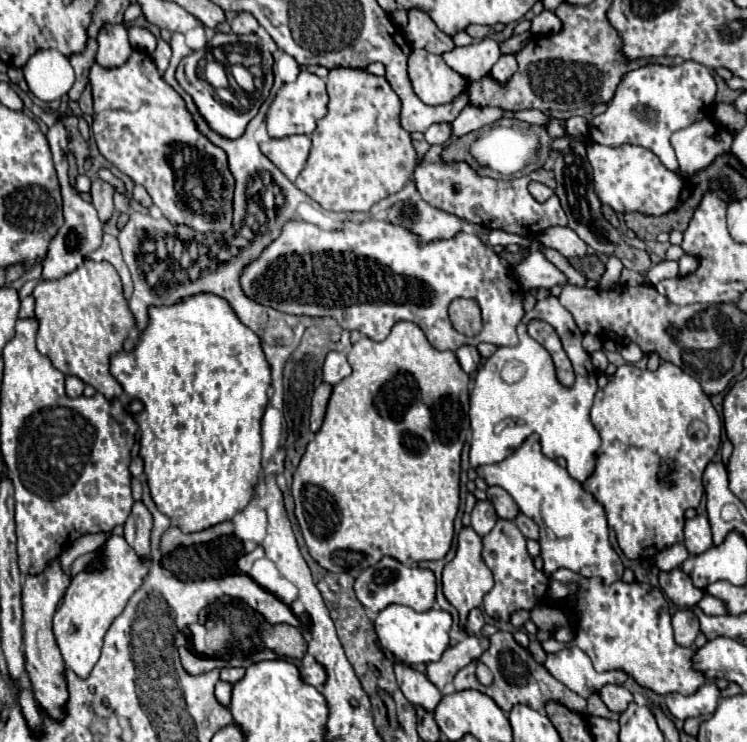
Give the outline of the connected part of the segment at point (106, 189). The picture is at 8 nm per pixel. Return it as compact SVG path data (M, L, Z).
M96 179L92 181L92 189L90 189L90 195L92 195L92 205L96 207L98 211L98 217L102 223L106 223L114 211L114 205L112 205L112 185L102 181L102 179Z

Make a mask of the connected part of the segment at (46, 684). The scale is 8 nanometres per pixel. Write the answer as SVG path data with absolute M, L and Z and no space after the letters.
M58 559L50 561L44 573L36 577L30 575L24 577L24 585L22 585L26 671L30 675L38 705L44 709L48 717L54 717L54 721L62 721L62 709L66 709L66 701L68 701L68 685L66 685L66 665L62 661L56 639L52 635L52 617L68 585L70 585L70 577L60 569Z

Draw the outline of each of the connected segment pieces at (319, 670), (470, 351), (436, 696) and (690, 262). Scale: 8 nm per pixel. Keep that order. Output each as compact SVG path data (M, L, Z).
M314 663L314 665L310 665L310 667L300 667L300 677L302 677L302 681L306 681L308 685L314 685L316 689L320 689L320 687L324 685L324 681L326 681L326 671L324 671L322 665Z
M464 345L464 347L460 347L456 351L456 357L458 357L458 361L460 361L460 365L462 365L462 369L466 373L474 373L478 369L478 365L480 365L480 353L478 353L476 347Z
M396 661L394 671L404 697L412 705L426 709L428 713L434 713L434 709L438 707L438 701L442 701L442 693L438 691L438 687L432 685L424 673L418 673L400 661Z
M684 255L684 257L678 261L678 267L680 267L678 275L680 275L680 277L688 277L690 273L694 273L694 271L698 269L698 259L696 259L696 257L690 257L690 255Z

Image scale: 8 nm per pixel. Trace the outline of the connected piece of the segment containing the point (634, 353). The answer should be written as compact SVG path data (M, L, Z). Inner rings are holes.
M630 343L630 345L626 345L626 347L622 347L622 357L628 361L628 363L636 363L636 361L640 361L642 357L644 357L644 353L634 345L634 343Z

